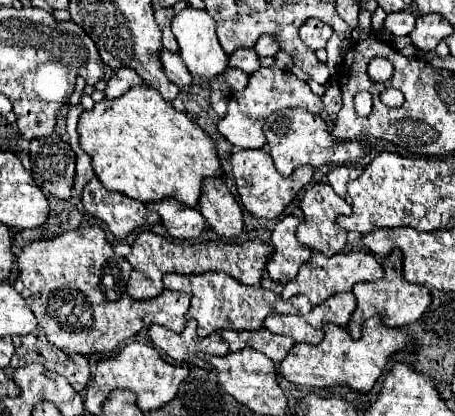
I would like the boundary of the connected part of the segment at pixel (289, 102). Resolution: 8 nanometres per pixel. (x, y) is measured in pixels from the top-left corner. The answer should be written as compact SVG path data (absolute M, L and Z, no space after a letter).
M269 66L269 68L259 68L255 74L249 76L249 84L245 90L235 92L229 96L229 110L225 114L225 118L219 120L217 130L235 146L239 148L263 148L267 144L265 134L263 134L263 126L265 120L283 108L303 108L309 110L311 114L321 114L323 110L323 100L319 96L315 96L309 88L307 82L299 80L295 74L279 70L277 66Z

